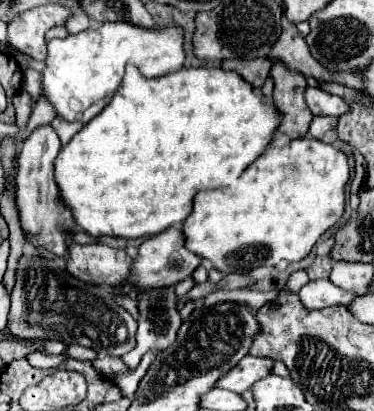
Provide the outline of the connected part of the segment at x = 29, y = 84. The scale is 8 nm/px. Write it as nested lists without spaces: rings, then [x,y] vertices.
[[[27,69],[24,71],[21,89],[31,95],[33,104],[36,103],[42,92],[41,81],[42,75],[36,70]]]

